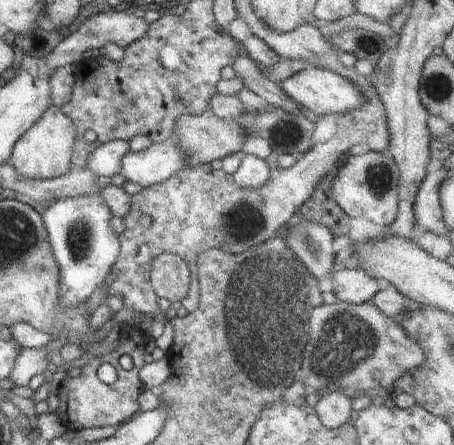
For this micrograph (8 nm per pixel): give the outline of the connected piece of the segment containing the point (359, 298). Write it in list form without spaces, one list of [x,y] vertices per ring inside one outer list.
[[[344,269],[332,272],[334,295],[338,301],[350,304],[371,302],[379,291],[376,279],[368,276],[361,269]]]

